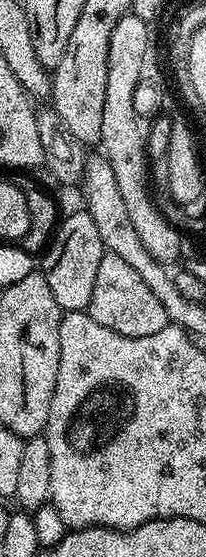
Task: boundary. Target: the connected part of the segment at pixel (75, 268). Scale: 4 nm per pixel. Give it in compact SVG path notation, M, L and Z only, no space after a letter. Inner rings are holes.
M79 210L59 223L41 257L43 260L40 260L40 270L45 274L48 286L63 313L84 312L89 309L92 289L96 283L96 270L100 266L102 255L104 249L100 230L96 230L96 222L92 222L89 212Z

